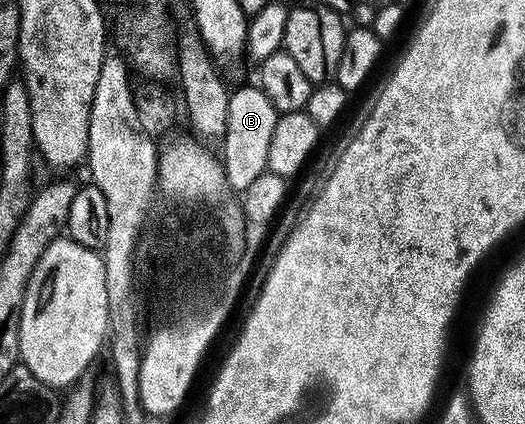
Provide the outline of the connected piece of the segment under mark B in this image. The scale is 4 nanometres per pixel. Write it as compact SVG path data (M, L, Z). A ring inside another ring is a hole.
M259 85L240 87L229 94L226 109L226 133L222 140L222 148L224 147L222 162L224 176L233 192L243 193L246 189L250 189L252 182L262 177L268 170L270 136L274 134L277 118L278 113L274 105L270 105L270 97L262 93Z

